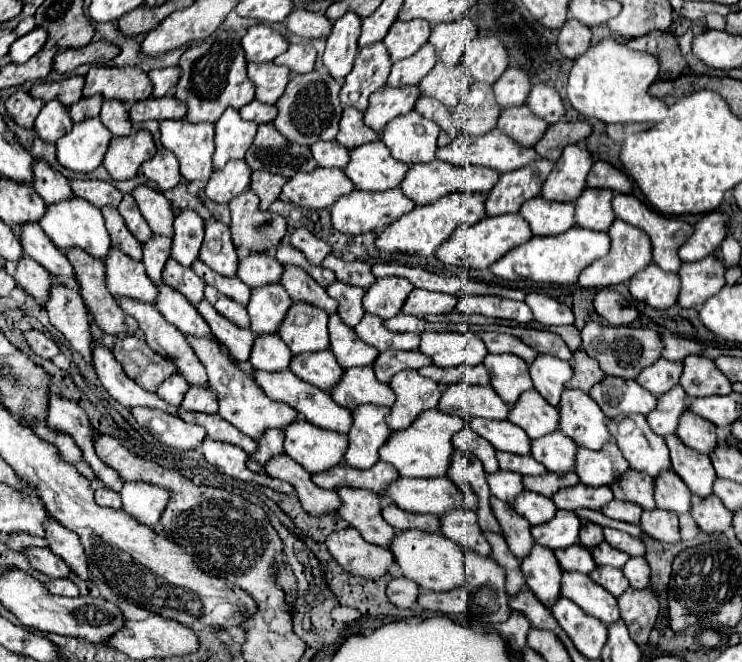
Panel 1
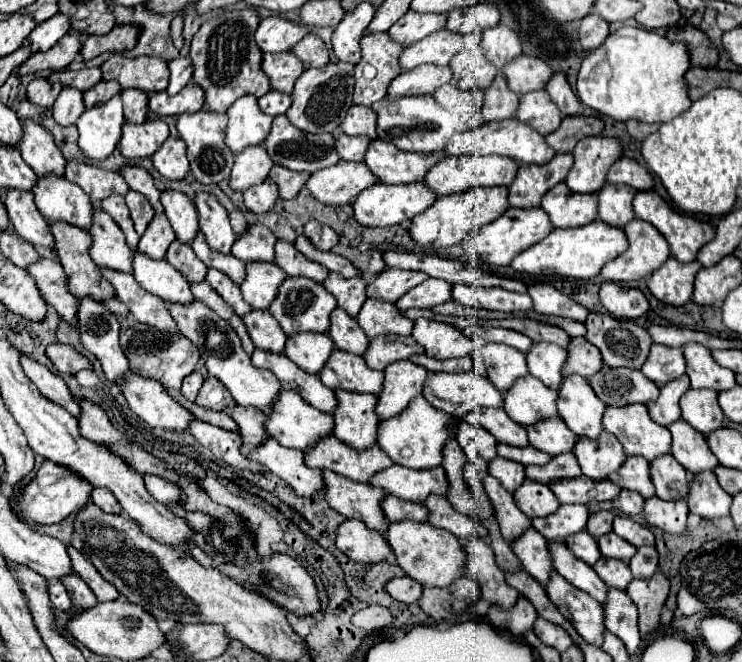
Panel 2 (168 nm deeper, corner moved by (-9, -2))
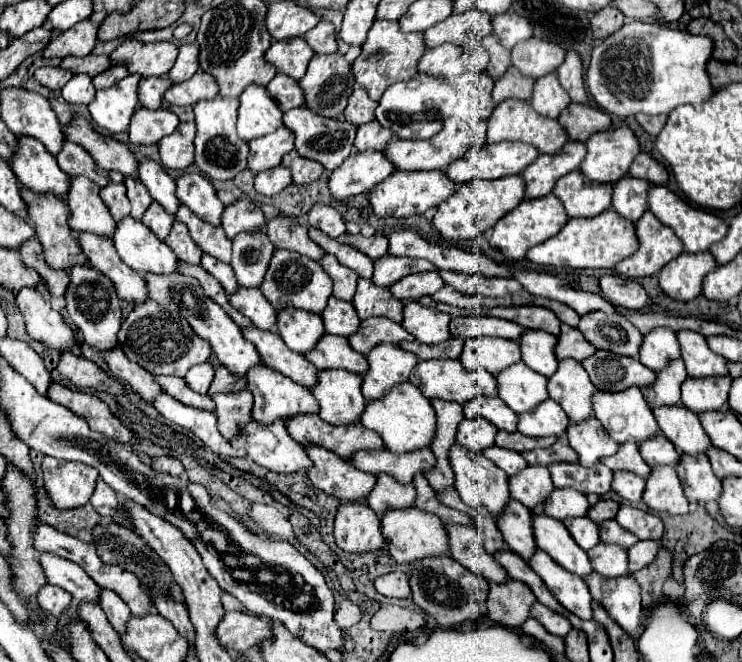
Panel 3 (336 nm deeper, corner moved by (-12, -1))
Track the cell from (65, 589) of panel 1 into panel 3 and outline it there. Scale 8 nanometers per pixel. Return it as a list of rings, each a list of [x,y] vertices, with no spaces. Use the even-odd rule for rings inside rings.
[[[52,584],[42,586],[36,598],[38,598],[38,604],[40,604],[46,612],[54,614],[56,618],[60,618],[62,612],[64,612],[64,610],[70,606],[70,602],[72,602],[72,596],[70,596],[64,588],[52,586]]]

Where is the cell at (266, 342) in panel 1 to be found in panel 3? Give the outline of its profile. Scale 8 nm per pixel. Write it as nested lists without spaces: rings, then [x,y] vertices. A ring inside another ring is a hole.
[[[238,286],[236,294],[230,294],[230,306],[240,310],[250,322],[258,328],[276,332],[276,310],[272,304],[260,294],[260,288],[244,288]]]

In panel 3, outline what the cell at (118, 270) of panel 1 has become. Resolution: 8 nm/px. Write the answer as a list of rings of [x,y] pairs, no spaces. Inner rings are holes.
[[[72,178],[64,204],[70,210],[70,226],[76,232],[94,232],[112,238],[116,222],[98,196],[98,186],[88,178]]]

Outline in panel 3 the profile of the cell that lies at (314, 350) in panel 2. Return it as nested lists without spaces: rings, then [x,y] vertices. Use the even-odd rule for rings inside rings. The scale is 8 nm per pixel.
[[[284,308],[276,314],[278,334],[286,346],[298,354],[306,354],[324,336],[324,324],[318,314],[308,314],[306,310]]]

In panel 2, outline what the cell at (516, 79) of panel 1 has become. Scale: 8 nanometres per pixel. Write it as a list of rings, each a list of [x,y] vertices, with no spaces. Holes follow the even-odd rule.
[[[519,55],[511,63],[507,63],[503,73],[507,77],[509,89],[517,95],[525,95],[529,91],[543,89],[553,75],[547,63],[543,63],[537,57],[529,57],[529,55]]]

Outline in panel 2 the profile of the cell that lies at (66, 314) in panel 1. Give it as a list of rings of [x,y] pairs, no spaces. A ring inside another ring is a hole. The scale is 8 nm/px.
[[[41,257],[37,263],[27,267],[27,271],[29,271],[29,275],[35,277],[35,283],[37,283],[43,299],[57,309],[59,317],[67,325],[77,327],[77,303],[79,301],[69,291],[69,287],[65,287],[63,267],[53,259]]]

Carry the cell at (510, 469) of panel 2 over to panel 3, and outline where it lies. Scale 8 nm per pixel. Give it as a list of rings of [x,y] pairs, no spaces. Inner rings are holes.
[[[490,446],[488,450],[484,450],[486,458],[490,458],[498,468],[502,468],[508,476],[514,476],[516,472],[520,472],[522,468],[526,468],[528,464],[524,462],[522,454],[516,454],[514,450],[500,450],[498,446]]]

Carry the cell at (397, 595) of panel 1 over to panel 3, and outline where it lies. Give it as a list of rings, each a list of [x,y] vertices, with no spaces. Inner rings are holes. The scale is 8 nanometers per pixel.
[[[390,572],[374,582],[376,590],[388,598],[410,598],[410,584],[404,572]]]

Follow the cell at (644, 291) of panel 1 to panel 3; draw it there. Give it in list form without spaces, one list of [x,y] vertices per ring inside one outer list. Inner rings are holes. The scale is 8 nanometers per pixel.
[[[682,252],[678,258],[668,262],[660,274],[660,288],[674,300],[694,300],[702,292],[702,280],[708,272],[716,270],[718,264],[710,252],[688,254]]]

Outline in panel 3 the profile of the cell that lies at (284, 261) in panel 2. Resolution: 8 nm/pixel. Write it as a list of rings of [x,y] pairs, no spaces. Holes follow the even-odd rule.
[[[278,214],[266,222],[266,234],[276,248],[288,248],[306,254],[312,260],[320,260],[324,250],[308,238],[308,226],[302,226],[294,216]]]

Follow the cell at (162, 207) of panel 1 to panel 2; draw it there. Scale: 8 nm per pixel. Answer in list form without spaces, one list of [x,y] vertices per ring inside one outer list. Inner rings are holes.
[[[123,167],[123,177],[125,177],[127,185],[133,191],[139,191],[141,195],[147,197],[147,201],[151,203],[155,213],[161,213],[161,215],[165,213],[163,207],[161,207],[161,191],[155,187],[153,177],[145,169],[141,169],[141,167]]]

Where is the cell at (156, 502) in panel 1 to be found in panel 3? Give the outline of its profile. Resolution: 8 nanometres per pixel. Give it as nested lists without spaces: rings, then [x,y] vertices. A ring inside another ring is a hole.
[[[156,456],[156,458],[152,458],[152,468],[160,470],[160,472],[166,472],[166,474],[172,474],[172,476],[180,476],[184,472],[182,462],[178,458],[172,458],[172,456]]]

